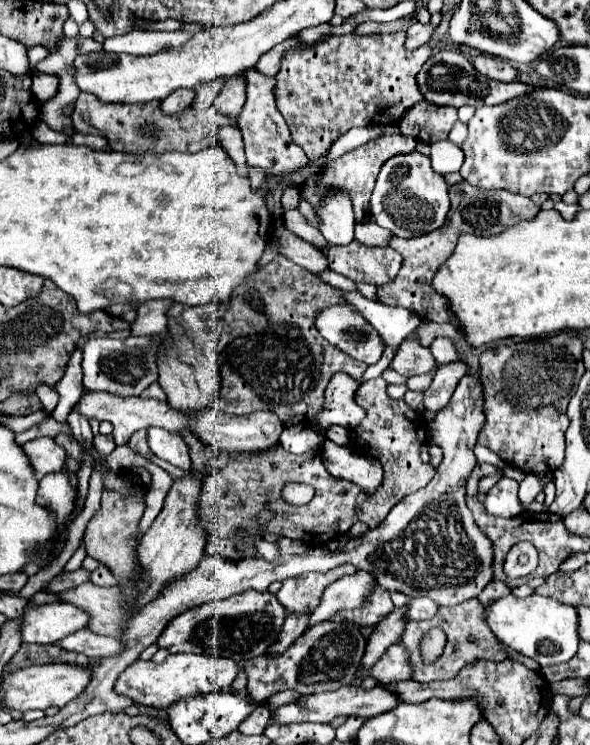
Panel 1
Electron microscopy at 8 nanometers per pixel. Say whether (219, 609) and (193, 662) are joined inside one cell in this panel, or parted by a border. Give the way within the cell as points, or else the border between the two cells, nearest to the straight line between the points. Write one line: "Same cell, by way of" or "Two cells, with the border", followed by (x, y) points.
Two cells, with the border (170, 654), (186, 652), (202, 653), (205, 655), (226, 657), (229, 659), (233, 659), (233, 661), (236, 661), (238, 664), (241, 664)

